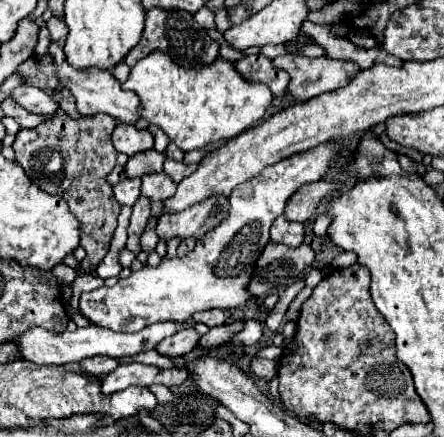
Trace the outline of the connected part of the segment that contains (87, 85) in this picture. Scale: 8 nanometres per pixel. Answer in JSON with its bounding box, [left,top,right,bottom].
[48,17,140,123]

